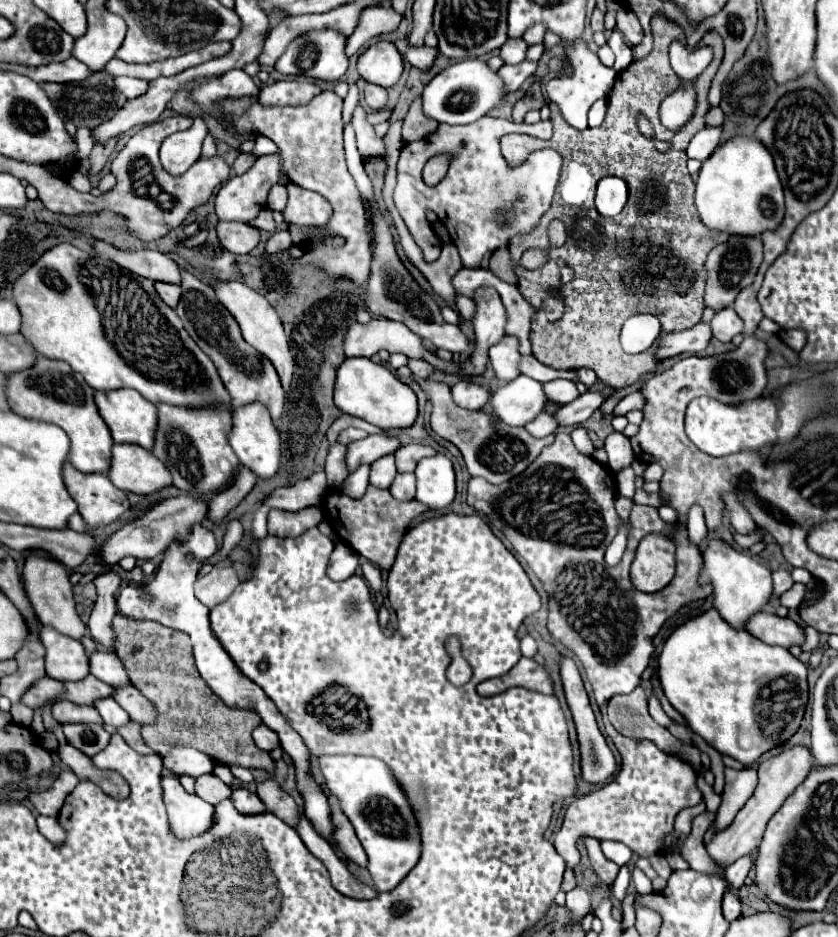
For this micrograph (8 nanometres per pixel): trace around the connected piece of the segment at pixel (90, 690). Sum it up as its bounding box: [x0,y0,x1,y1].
[56,675,112,705]

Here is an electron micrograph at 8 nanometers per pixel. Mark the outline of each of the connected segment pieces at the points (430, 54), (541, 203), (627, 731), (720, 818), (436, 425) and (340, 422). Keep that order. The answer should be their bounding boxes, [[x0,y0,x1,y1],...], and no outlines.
[[406,47,438,71],[394,117,561,267],[608,687,700,771],[714,767,758,833],[414,377,552,485],[328,413,380,445]]

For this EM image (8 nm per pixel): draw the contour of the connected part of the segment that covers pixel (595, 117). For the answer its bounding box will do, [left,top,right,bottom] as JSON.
[588,99,608,127]

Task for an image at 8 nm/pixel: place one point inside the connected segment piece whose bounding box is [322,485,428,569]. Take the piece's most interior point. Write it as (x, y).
(374, 524)

